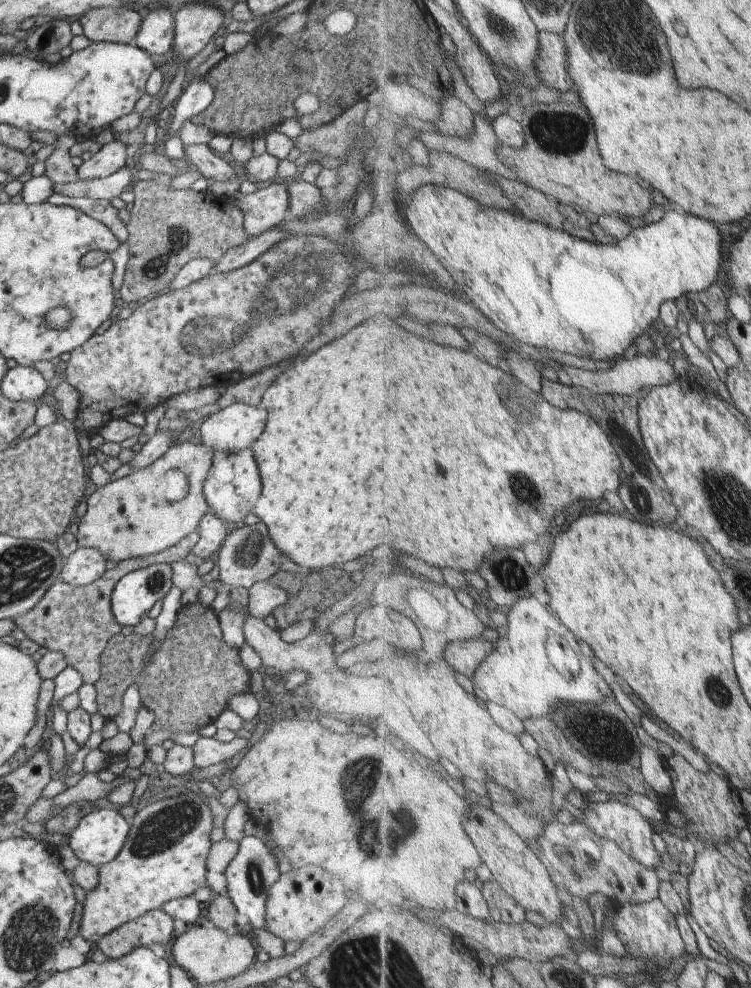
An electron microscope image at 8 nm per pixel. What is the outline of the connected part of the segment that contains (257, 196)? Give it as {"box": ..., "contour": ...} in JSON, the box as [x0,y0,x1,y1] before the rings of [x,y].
{"box":[231,180,289,237],"contour":[[[279,180],[252,193],[235,192],[231,200],[243,215],[242,229],[247,237],[265,232],[289,217],[288,194]]]}

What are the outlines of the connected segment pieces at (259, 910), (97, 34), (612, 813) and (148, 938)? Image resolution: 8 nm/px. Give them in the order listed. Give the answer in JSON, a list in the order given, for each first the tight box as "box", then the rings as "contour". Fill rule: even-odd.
[{"box":[223,836,280,930],"contour":[[[244,836],[238,840],[237,850],[231,857],[227,866],[223,869],[225,876],[225,888],[228,897],[236,908],[236,912],[243,914],[249,924],[255,928],[266,930],[264,924],[264,902],[267,896],[267,891],[280,875],[277,868],[276,858],[267,847],[254,836]]]},{"box":[79,8,139,44],"contour":[[[99,8],[89,10],[79,20],[83,36],[91,41],[131,44],[139,26],[139,14],[131,8]]]},{"box":[579,800,661,869],"contour":[[[585,800],[587,808],[581,810],[583,818],[579,819],[587,823],[598,835],[603,838],[610,838],[616,842],[627,854],[629,860],[635,858],[644,864],[647,868],[654,869],[656,866],[661,866],[661,857],[659,852],[653,846],[653,832],[654,828],[649,824],[649,820],[633,808],[619,803],[618,800],[608,800],[605,803],[591,803],[590,800]]]},{"box":[96,908,172,958],"contour":[[[161,908],[153,909],[104,934],[96,942],[96,948],[107,958],[117,958],[125,952],[130,953],[131,949],[141,947],[142,944],[157,942],[164,945],[171,940],[171,935],[172,918]]]}]

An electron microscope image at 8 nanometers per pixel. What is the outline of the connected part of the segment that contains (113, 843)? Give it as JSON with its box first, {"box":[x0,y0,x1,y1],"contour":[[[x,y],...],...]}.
{"box":[68,809,129,868],"contour":[[[117,809],[95,810],[81,818],[69,833],[68,846],[80,861],[98,868],[115,858],[129,827]]]}

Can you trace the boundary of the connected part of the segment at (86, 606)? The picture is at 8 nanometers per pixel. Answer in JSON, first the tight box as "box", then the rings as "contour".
{"box":[14,531,198,684],"contour":[[[195,531],[182,538],[175,548],[169,547],[154,555],[110,563],[107,570],[95,582],[84,587],[73,587],[57,580],[47,588],[31,610],[14,618],[15,626],[39,646],[44,646],[54,653],[64,654],[66,666],[73,667],[81,675],[83,683],[94,684],[101,676],[99,656],[101,656],[107,640],[113,634],[119,633],[122,628],[115,622],[110,607],[110,594],[115,583],[132,570],[157,563],[170,565],[177,556],[181,560],[182,554],[189,552],[197,539],[198,534]]]}

